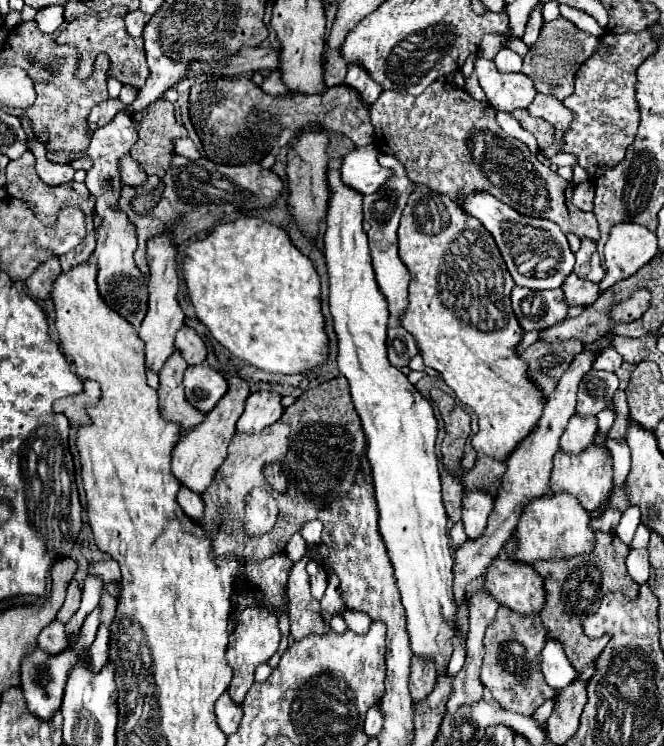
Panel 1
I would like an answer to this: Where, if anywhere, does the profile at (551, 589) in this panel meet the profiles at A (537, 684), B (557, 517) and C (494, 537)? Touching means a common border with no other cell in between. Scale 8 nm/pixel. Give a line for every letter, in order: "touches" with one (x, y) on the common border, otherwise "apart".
A: touches (543, 623)
B: touches (571, 556)
C: apart

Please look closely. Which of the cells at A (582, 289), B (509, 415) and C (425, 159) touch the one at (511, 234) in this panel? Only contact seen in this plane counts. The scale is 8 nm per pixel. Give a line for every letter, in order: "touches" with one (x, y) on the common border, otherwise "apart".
A: touches (565, 278)
B: touches (493, 239)
C: touches (513, 207)

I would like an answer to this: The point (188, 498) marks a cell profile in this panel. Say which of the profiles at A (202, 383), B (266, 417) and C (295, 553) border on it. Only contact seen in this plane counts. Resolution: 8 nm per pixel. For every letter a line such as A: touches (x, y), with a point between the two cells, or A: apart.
A: apart
B: apart
C: apart

